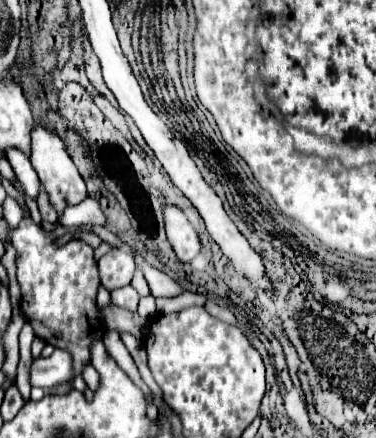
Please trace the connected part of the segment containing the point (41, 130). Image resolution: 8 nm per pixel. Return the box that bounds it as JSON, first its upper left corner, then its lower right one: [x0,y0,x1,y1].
[30,122,86,214]

